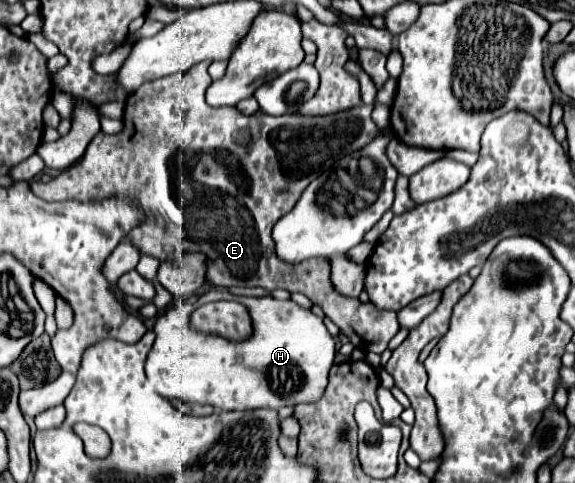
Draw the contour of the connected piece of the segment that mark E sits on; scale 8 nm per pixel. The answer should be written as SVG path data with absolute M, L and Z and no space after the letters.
M201 63L193 65L185 73L161 77L157 83L143 83L127 97L123 129L119 133L107 135L99 131L89 143L85 155L75 165L65 169L49 183L31 181L31 191L45 201L89 201L109 195L129 195L137 199L137 203L145 207L147 213L145 223L131 231L131 241L139 247L141 253L165 261L173 257L179 259L187 251L201 251L207 255L209 281L219 287L265 287L271 291L285 289L289 293L303 293L327 313L327 317L349 337L357 349L367 347L367 353L373 351L381 355L399 331L399 323L407 329L417 327L429 313L437 309L443 291L433 291L421 299L415 299L399 313L379 311L371 301L363 303L361 299L341 295L331 283L331 269L327 259L319 257L299 265L287 265L277 259L275 243L271 239L273 225L295 207L301 193L313 179L317 179L343 155L359 151L383 133L371 119L371 107L361 103L349 111L327 117L301 117L297 113L271 117L261 111L247 117L237 107L207 105L205 89L213 81L207 73L207 67L209 63Z

